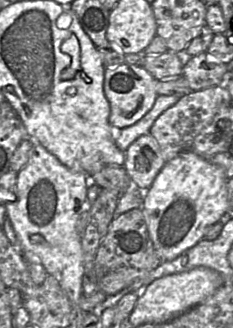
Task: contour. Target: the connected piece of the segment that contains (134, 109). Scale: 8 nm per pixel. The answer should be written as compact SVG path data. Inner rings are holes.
M124 62L105 69L103 90L110 105L109 123L115 131L135 124L153 107L158 96L155 84L156 79L140 65Z

